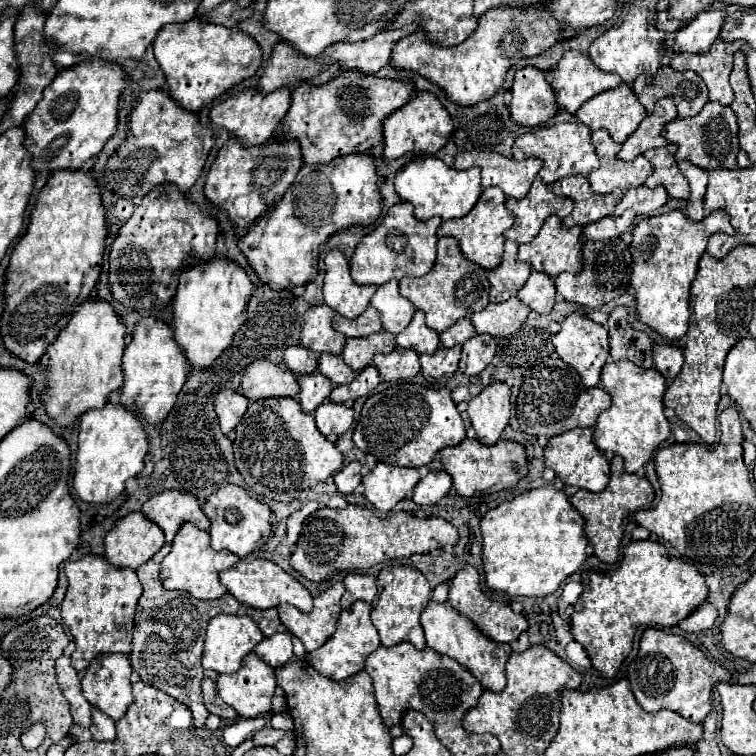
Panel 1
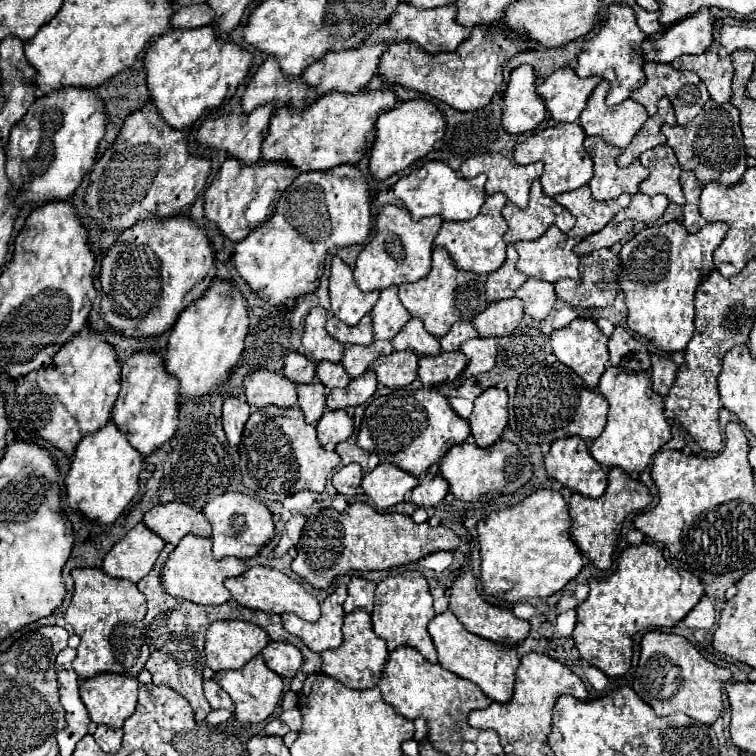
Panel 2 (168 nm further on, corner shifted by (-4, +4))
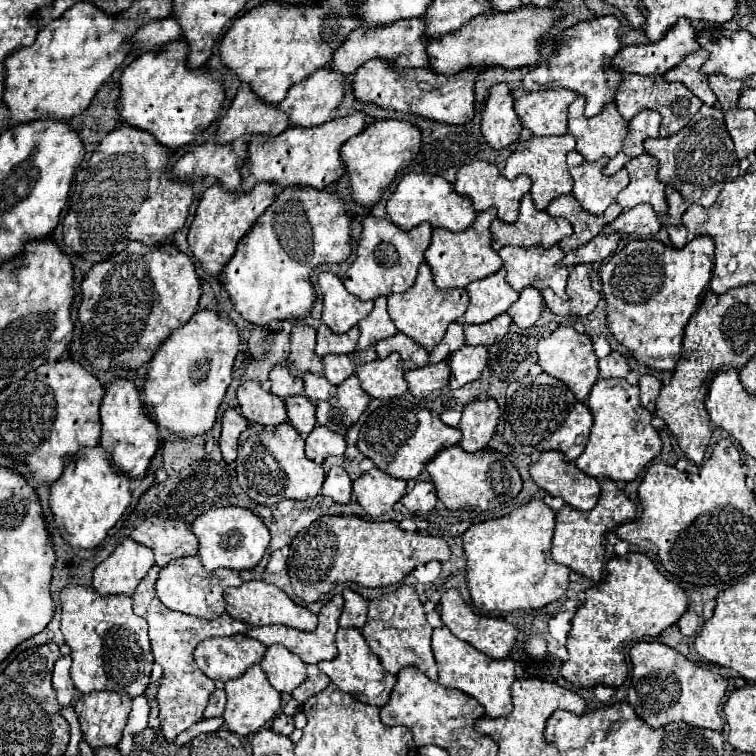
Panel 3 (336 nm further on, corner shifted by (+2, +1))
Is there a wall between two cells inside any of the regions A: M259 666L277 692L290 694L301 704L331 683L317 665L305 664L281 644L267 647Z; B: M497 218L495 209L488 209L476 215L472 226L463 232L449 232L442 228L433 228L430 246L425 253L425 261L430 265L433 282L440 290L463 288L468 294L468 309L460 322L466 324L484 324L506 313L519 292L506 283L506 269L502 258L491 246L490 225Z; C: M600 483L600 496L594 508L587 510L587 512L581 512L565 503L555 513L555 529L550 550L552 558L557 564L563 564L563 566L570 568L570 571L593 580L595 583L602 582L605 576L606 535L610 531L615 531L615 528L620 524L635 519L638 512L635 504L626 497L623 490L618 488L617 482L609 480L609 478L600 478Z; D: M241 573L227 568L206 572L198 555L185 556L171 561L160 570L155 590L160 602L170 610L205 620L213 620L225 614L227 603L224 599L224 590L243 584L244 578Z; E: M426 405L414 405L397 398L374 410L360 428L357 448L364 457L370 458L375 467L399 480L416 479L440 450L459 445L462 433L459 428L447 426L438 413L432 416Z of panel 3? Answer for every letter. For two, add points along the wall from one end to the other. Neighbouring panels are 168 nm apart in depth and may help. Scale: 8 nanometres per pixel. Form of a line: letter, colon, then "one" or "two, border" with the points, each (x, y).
A: two, border (307, 665), (306, 678), (291, 695)
B: two, border (502, 268), (486, 275), (482, 279), (472, 281), (465, 288)
C: one
D: one
E: one

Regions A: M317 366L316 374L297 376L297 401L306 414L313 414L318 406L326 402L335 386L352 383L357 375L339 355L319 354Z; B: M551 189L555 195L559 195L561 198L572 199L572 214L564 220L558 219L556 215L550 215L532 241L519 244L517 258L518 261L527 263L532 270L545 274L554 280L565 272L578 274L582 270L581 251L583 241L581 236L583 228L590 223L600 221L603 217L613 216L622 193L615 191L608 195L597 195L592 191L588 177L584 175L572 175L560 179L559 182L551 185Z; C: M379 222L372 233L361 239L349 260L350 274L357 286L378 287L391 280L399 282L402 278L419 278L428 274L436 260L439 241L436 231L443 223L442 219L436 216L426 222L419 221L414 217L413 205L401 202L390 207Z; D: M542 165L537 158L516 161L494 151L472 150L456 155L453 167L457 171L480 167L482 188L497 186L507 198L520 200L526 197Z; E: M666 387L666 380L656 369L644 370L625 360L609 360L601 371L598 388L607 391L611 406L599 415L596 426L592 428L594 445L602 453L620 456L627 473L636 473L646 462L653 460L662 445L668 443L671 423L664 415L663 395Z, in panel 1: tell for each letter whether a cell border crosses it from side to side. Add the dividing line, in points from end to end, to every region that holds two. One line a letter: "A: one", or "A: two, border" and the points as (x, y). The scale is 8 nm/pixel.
A: two, border (317, 372), (322, 374), (333, 387)
B: two, border (562, 220), (561, 224), (564, 227), (579, 225), (582, 228)
C: one
D: one
E: one

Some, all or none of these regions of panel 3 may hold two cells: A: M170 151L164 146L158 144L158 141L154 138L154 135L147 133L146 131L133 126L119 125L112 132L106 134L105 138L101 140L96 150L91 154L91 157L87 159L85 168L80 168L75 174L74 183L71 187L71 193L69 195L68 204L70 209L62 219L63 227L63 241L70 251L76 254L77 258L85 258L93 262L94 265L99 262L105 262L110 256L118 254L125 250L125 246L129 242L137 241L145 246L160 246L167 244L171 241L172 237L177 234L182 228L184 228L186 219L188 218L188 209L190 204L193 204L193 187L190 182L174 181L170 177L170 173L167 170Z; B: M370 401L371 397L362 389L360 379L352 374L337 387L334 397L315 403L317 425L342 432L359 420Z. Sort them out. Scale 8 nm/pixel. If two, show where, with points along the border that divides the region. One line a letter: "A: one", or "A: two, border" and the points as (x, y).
A: one
B: one

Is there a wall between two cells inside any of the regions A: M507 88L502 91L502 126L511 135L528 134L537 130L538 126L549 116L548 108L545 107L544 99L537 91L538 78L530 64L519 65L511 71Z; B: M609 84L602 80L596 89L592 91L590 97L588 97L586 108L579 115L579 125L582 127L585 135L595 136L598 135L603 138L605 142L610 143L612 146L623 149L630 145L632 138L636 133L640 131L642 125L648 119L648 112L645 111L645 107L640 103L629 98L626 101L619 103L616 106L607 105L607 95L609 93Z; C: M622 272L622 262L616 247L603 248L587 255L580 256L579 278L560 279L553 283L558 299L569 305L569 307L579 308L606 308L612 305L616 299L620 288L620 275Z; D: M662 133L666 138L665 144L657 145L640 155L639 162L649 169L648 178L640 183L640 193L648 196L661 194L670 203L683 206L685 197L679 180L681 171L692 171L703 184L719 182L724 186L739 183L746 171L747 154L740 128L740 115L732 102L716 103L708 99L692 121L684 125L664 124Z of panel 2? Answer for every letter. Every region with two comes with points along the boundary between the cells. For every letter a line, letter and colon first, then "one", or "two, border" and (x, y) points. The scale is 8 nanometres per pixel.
A: one
B: one
C: one
D: two, border (665, 144), (673, 150), (678, 164), (683, 169)

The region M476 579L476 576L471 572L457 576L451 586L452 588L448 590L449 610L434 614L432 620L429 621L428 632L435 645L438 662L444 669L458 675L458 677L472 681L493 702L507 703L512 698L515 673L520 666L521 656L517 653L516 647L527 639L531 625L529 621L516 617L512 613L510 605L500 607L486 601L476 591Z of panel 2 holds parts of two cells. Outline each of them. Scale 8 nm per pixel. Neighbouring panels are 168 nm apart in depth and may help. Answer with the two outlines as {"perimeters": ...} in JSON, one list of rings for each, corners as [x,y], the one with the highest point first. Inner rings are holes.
{"perimeters":[[[[465,572],[461,576],[457,576],[452,584],[452,588],[448,590],[449,594],[449,610],[456,615],[464,627],[468,631],[483,637],[489,641],[495,641],[502,645],[510,645],[517,647],[527,639],[530,631],[530,623],[527,620],[519,619],[511,611],[510,605],[498,606],[489,603],[476,591],[476,576],[471,572]]],[[[450,610],[434,614],[429,621],[428,632],[435,645],[438,662],[444,669],[472,681],[493,702],[507,703],[512,698],[515,673],[520,666],[521,658],[515,646],[502,645],[474,635]]]]}

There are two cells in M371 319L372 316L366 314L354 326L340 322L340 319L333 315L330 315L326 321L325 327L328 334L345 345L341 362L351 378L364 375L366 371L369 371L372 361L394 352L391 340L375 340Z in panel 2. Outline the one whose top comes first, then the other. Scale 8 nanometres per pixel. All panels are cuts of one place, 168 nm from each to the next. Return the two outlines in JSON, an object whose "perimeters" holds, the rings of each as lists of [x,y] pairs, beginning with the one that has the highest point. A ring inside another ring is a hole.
{"perimeters":[[[[366,314],[357,325],[348,326],[346,323],[340,322],[337,317],[330,315],[325,327],[328,334],[333,339],[337,339],[337,342],[343,343],[343,345],[371,345],[375,341],[371,319],[372,316]]],[[[375,340],[371,345],[346,344],[341,362],[351,378],[360,377],[369,371],[372,361],[394,352],[391,340]]]]}

